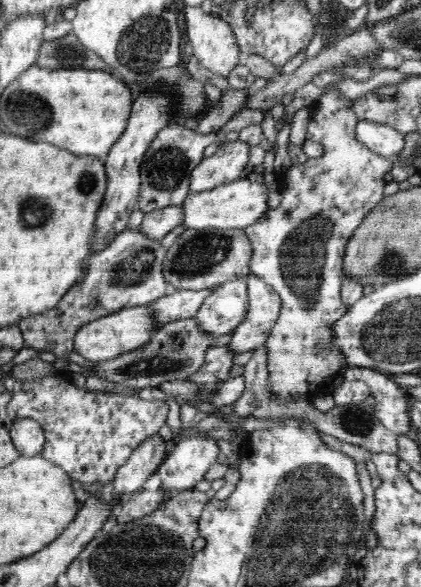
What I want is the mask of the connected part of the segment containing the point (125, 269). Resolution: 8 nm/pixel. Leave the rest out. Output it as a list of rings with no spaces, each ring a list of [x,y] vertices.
[[[127,228],[119,232],[106,249],[90,257],[87,263],[89,270],[84,280],[81,282],[83,278],[81,277],[77,283],[73,283],[73,287],[61,297],[53,309],[25,317],[17,323],[23,334],[24,347],[32,347],[39,351],[51,351],[58,359],[67,359],[68,355],[74,351],[72,343],[76,330],[83,324],[137,305],[152,304],[172,291],[170,285],[164,280],[165,257],[167,257],[167,248],[161,246],[159,239],[147,237],[138,228]]]

